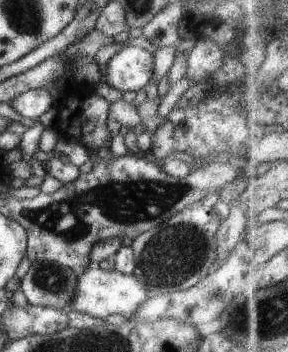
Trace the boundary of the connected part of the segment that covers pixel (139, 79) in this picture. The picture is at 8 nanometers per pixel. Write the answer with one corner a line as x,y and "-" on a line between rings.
124,45
105,64
105,82
120,93
144,88
153,68
152,54
139,46

